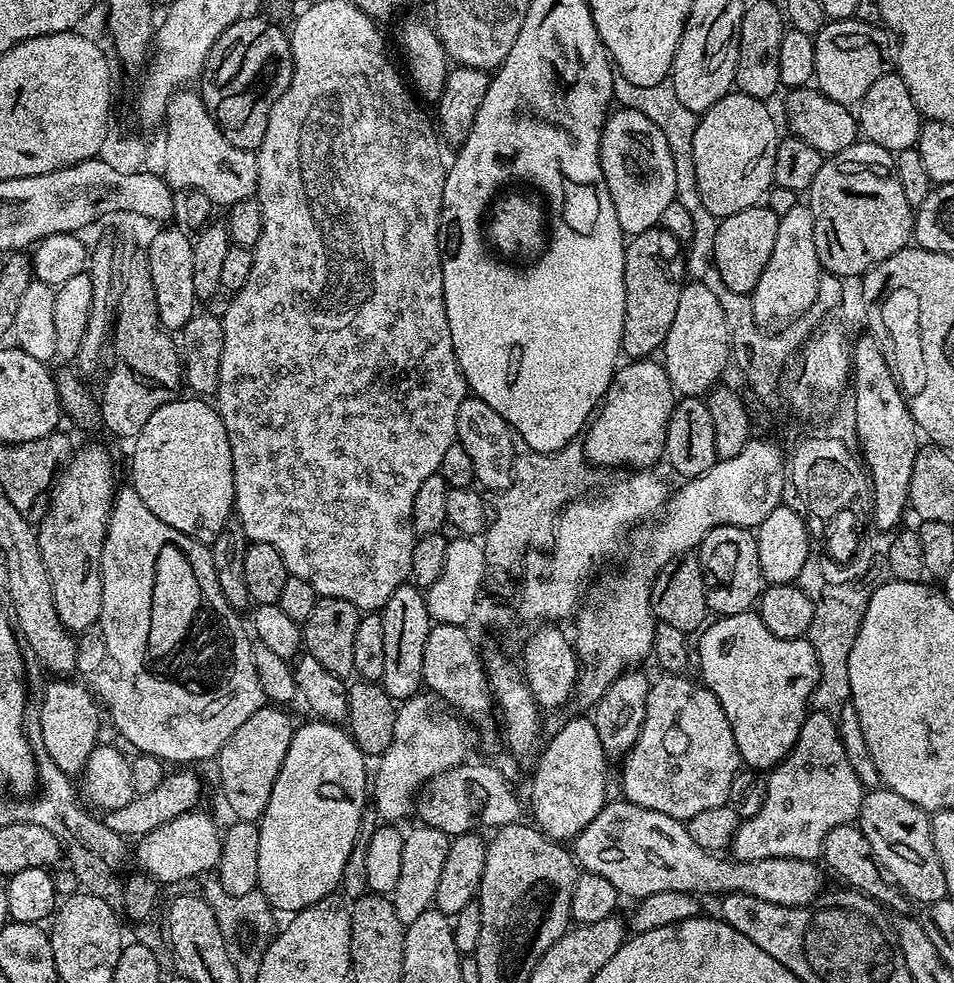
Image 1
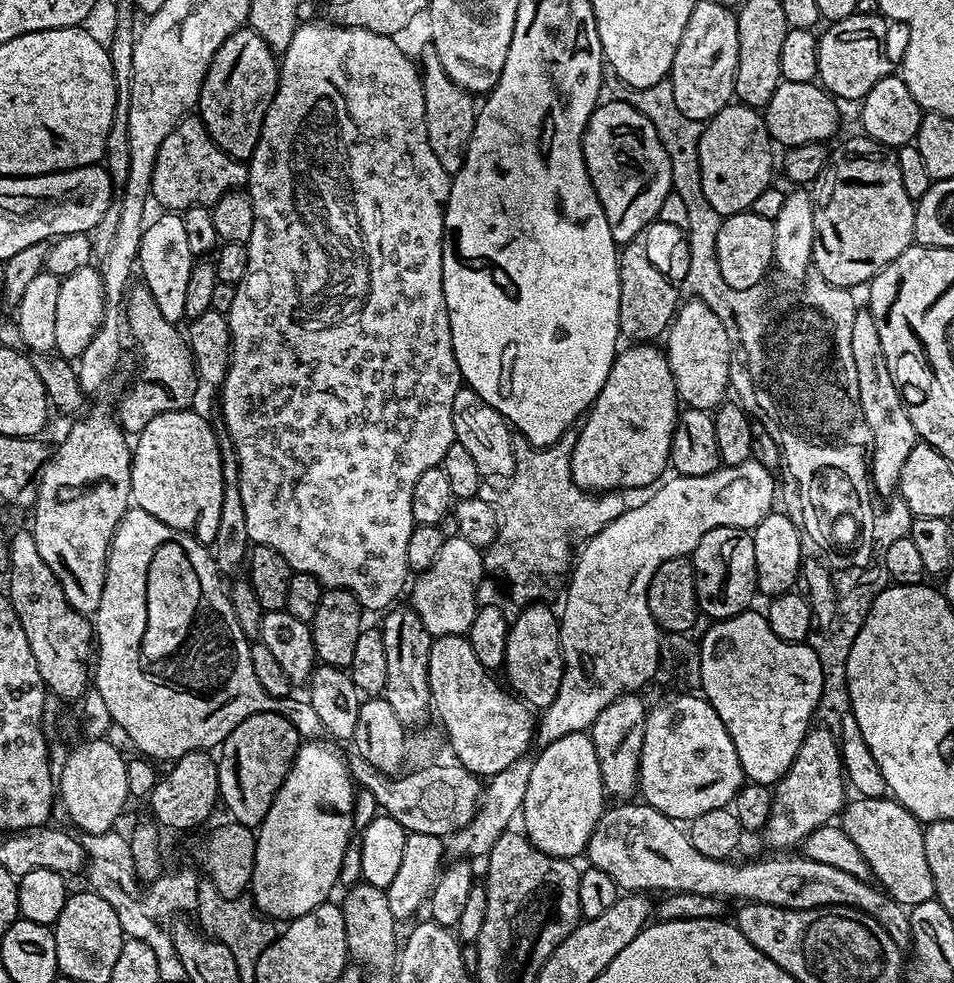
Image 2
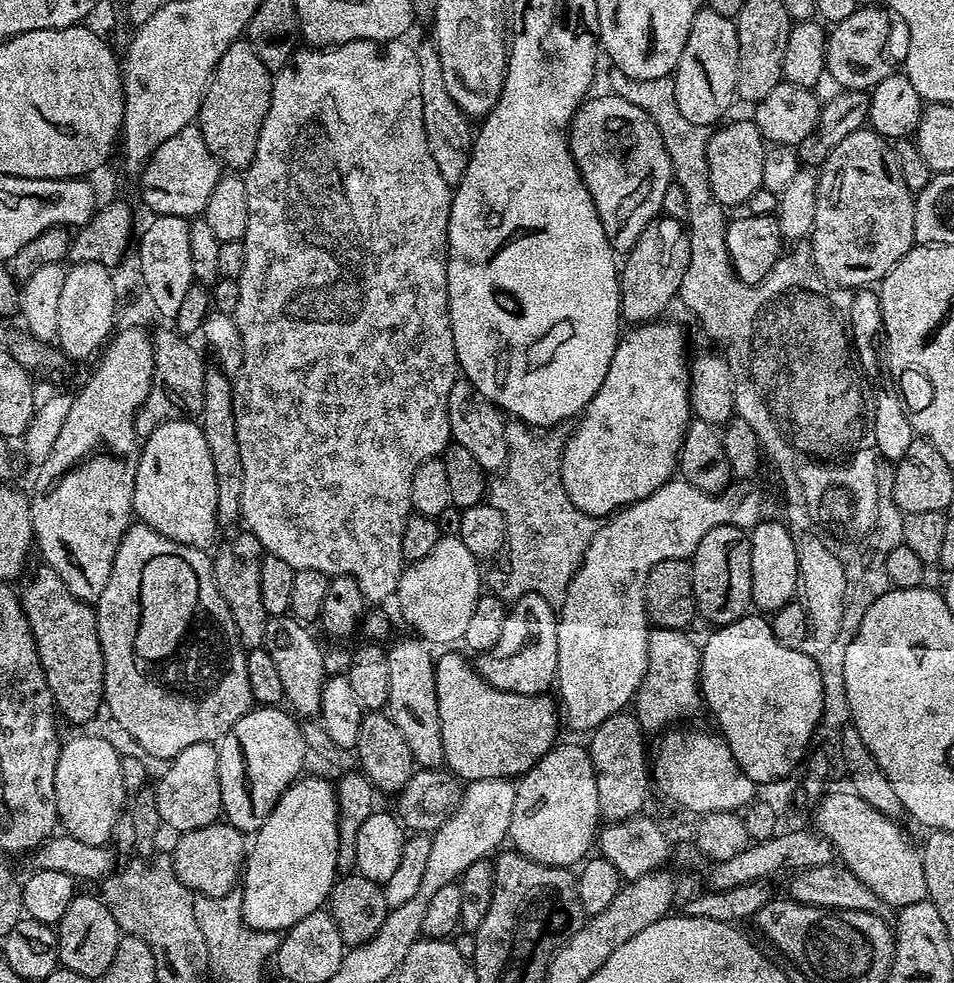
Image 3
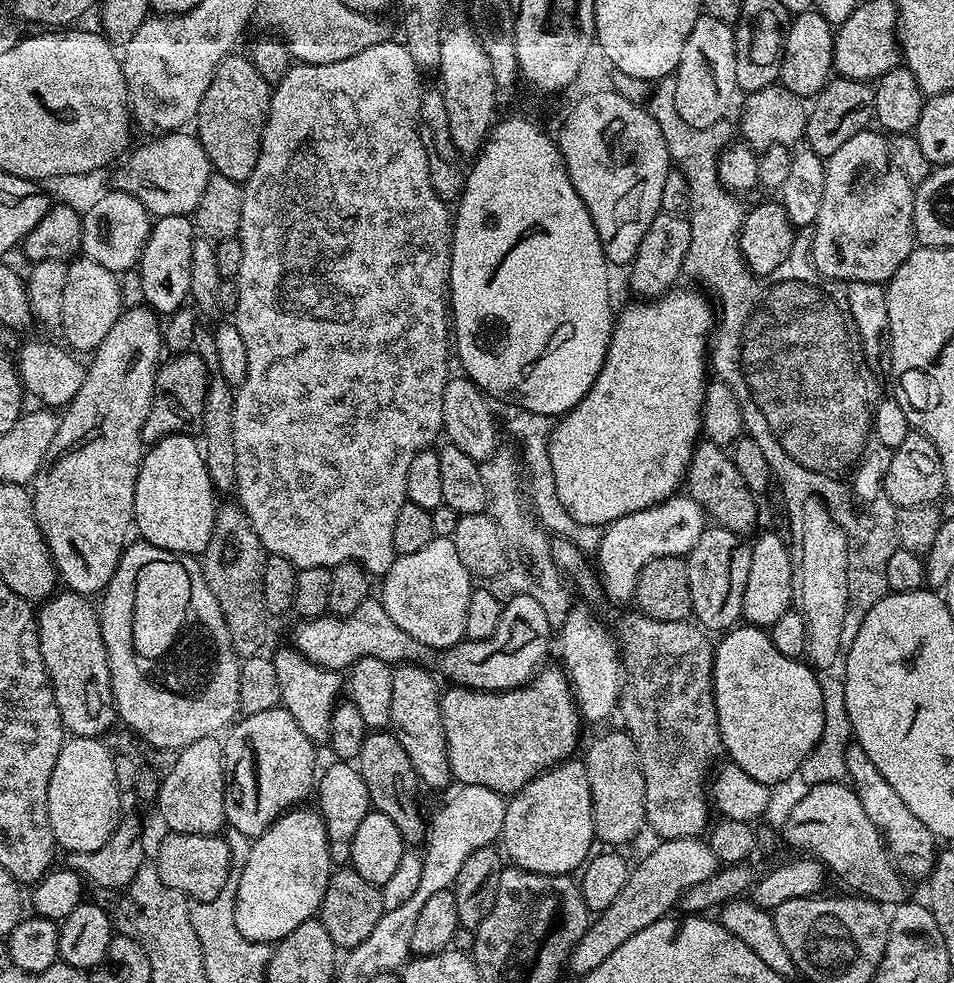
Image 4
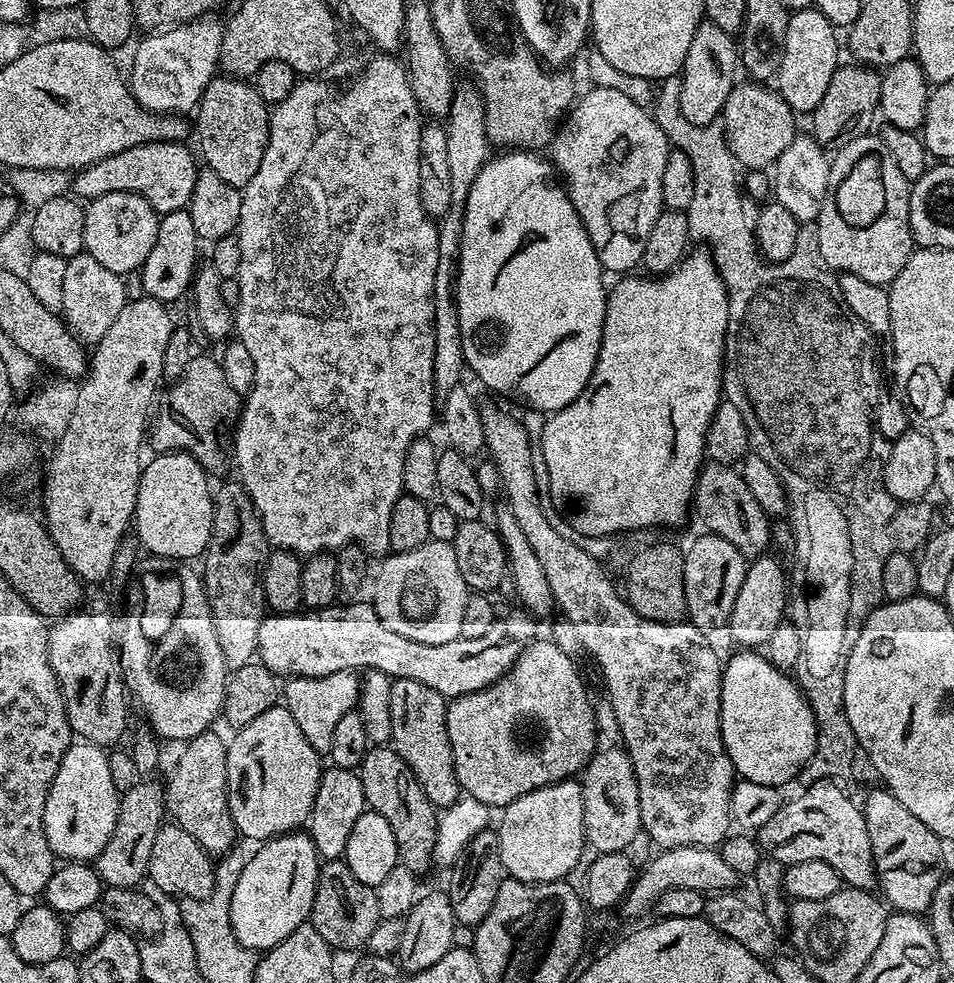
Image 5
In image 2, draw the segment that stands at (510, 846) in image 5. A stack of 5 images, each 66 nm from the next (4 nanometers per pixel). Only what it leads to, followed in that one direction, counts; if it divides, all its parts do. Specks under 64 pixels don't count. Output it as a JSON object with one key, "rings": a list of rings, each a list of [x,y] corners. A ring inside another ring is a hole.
{"rings":[[[588,732],[566,734],[566,738],[558,738],[558,742],[550,742],[550,746],[539,749],[535,753],[530,770],[530,782],[526,782],[526,798],[518,813],[524,819],[523,835],[535,848],[551,856],[576,858],[588,847],[590,838],[598,826],[600,816],[606,810],[606,793],[602,782],[602,769],[598,766],[598,750],[594,750],[594,742]]]}

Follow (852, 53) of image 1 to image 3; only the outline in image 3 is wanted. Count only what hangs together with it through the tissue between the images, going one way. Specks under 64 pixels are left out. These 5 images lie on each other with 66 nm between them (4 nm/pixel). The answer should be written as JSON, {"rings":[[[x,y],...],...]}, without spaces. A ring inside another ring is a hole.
{"rings":[[[857,7],[854,14],[850,14],[850,18],[835,21],[836,28],[827,33],[828,45],[824,48],[824,67],[826,69],[827,79],[832,79],[837,89],[847,90],[850,92],[868,92],[875,88],[878,82],[882,82],[882,78],[890,75],[890,67],[888,68],[888,56],[884,51],[888,48],[888,16],[889,13],[883,7],[880,8],[864,8]]]}

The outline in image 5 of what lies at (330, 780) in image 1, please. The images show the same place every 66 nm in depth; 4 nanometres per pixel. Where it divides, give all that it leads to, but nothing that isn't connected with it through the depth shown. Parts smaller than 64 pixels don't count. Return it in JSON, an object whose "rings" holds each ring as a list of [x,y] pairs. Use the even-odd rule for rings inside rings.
{"rings":[[[304,830],[265,840],[257,848],[260,849],[241,866],[240,873],[236,876],[236,885],[230,889],[230,926],[233,928],[234,938],[243,949],[263,954],[269,948],[278,946],[282,938],[290,938],[290,934],[294,934],[298,926],[309,923],[322,861],[316,854],[312,837]]]}

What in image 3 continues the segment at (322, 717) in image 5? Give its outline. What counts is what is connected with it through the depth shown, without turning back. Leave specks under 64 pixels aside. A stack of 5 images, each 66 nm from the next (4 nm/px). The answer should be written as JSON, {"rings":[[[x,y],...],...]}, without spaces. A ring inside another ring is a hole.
{"rings":[[[290,614],[274,616],[266,622],[266,638],[262,645],[278,669],[287,707],[300,718],[319,717],[320,699],[326,679],[324,656],[316,649],[316,640],[308,632],[311,631]]]}

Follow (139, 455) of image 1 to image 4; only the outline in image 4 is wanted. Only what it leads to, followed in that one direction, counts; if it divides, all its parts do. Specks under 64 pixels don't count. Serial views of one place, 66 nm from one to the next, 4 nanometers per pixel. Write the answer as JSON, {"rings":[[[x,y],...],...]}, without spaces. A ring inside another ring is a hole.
{"rings":[[[184,435],[164,436],[145,451],[134,490],[134,528],[143,543],[199,557],[216,525],[218,492],[207,473],[201,445]]]}

